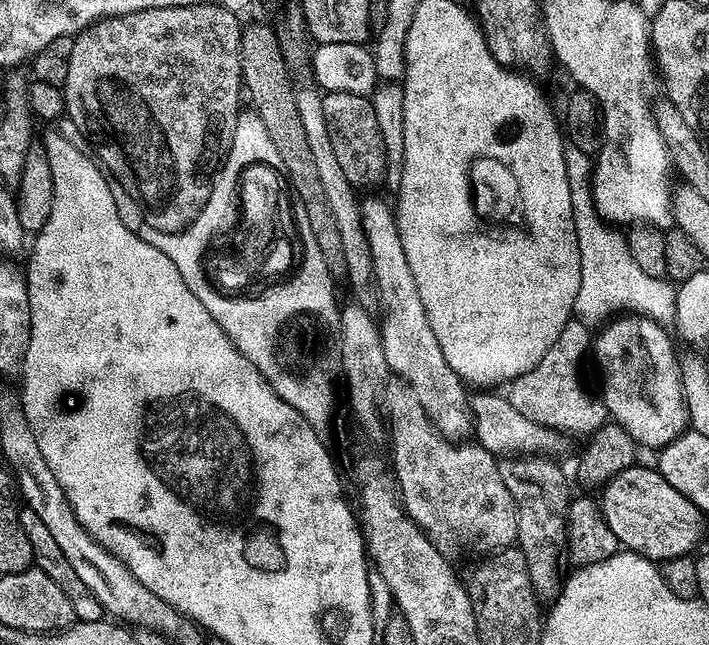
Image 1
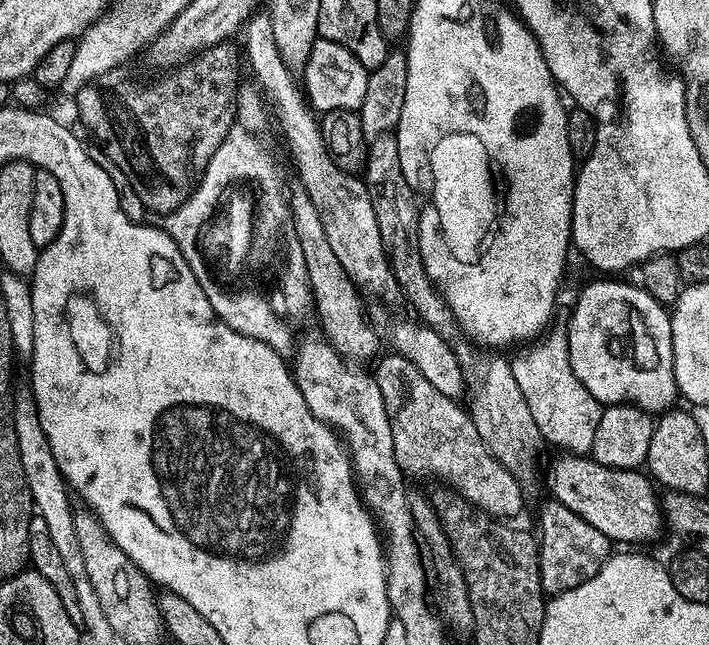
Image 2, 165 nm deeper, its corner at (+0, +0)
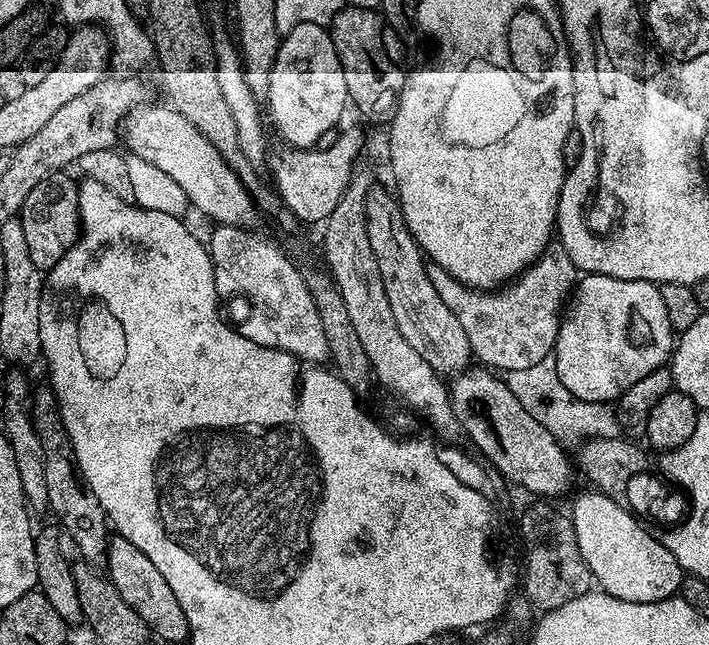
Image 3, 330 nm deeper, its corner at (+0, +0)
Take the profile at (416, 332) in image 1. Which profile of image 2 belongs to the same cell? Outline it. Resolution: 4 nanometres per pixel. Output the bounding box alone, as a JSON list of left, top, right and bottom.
[242,14,394,296]

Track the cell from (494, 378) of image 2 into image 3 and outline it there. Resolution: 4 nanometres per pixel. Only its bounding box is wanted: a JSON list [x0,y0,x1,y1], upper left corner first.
[366,183,473,374]

